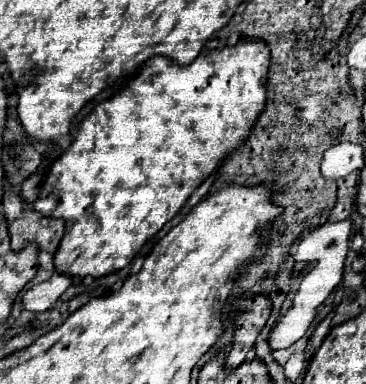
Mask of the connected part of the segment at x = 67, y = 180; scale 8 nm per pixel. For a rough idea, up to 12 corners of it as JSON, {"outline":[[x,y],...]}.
{"outline":[[268,46],[142,65],[36,212],[54,268],[122,270],[252,132]]}

